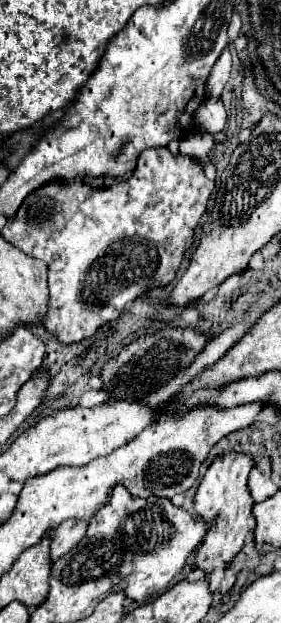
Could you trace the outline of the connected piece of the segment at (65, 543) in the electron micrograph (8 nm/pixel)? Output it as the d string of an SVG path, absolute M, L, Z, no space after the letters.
M67 519L63 521L57 529L51 531L51 559L57 561L61 555L65 555L77 541L81 541L81 537L85 535L89 527L87 519Z

